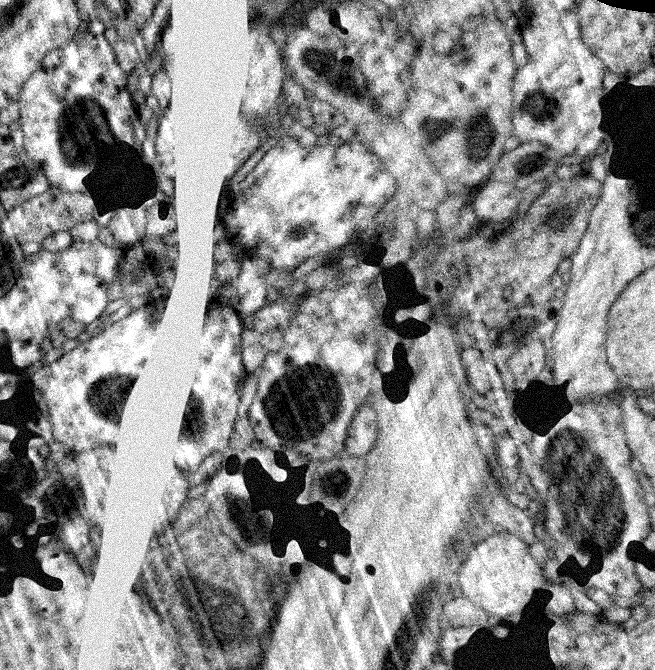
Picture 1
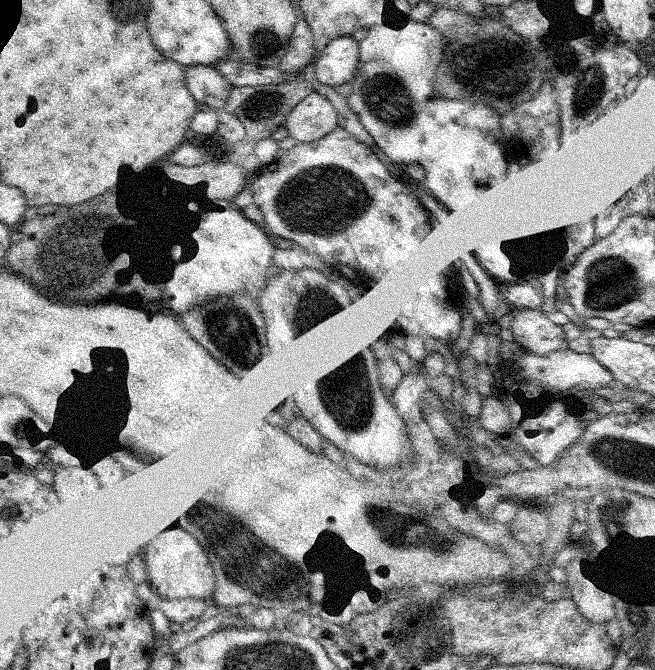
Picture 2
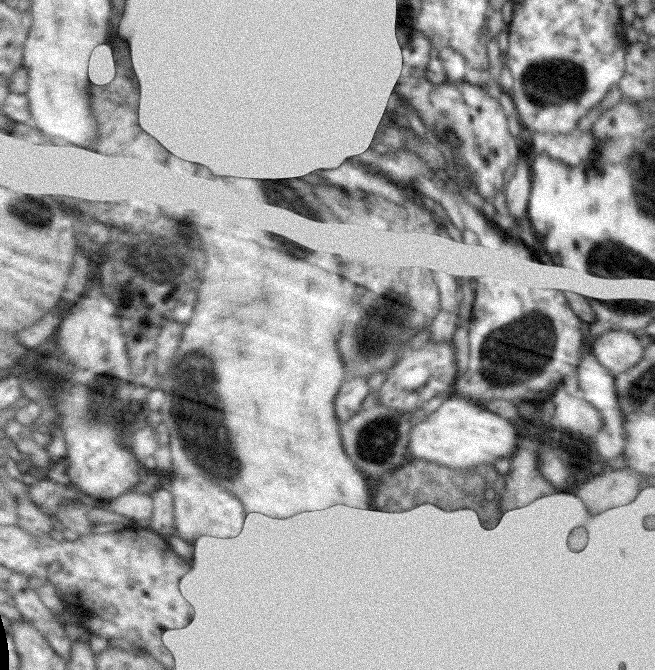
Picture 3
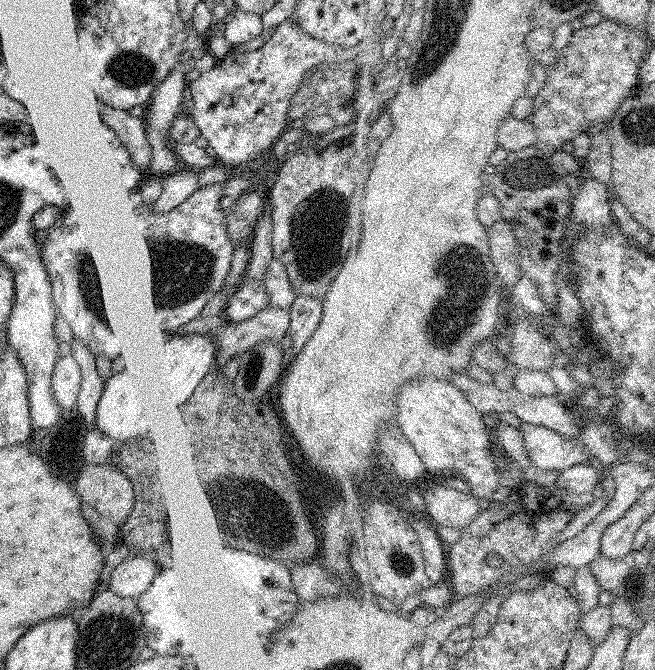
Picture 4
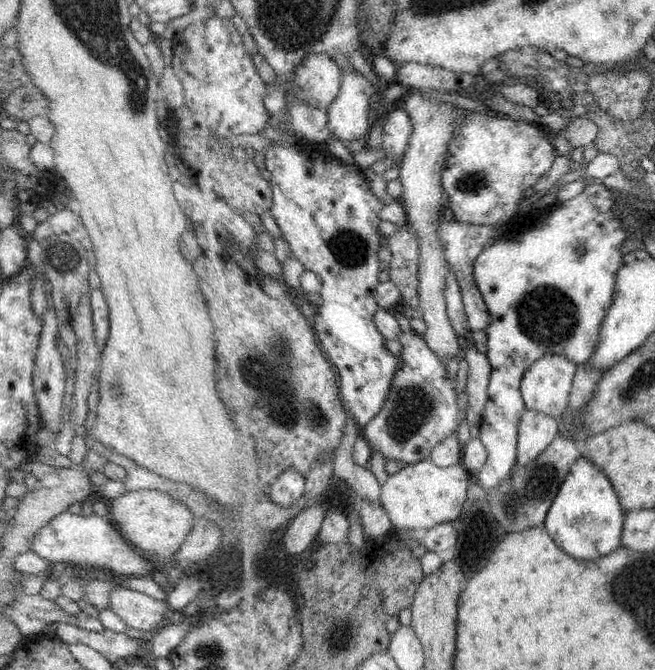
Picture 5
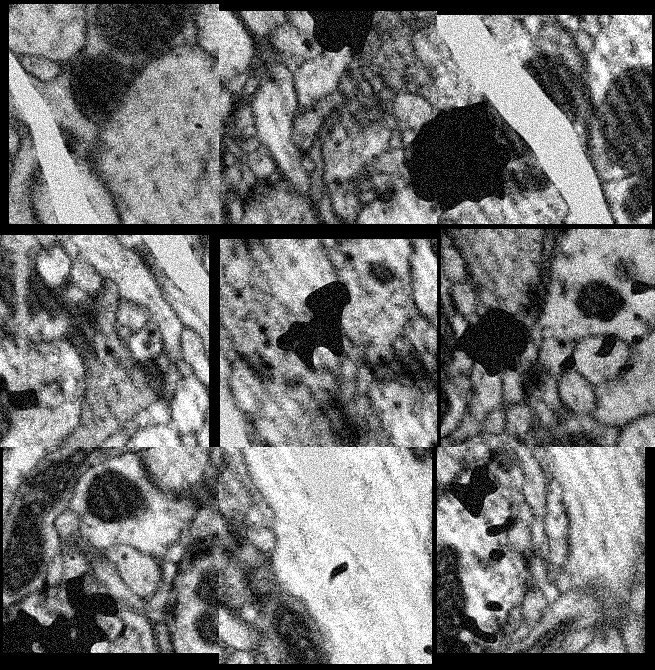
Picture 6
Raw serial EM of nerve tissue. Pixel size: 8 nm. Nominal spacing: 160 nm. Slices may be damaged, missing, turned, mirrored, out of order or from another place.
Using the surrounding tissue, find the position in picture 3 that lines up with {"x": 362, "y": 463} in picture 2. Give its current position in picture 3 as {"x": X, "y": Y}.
{"x": 365, "y": 323}

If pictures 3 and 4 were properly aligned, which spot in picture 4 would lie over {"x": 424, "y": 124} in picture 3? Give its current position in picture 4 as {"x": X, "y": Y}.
{"x": 283, "y": 88}

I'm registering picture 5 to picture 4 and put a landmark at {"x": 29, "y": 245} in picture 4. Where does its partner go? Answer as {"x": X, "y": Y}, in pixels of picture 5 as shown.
{"x": 507, "y": 360}

